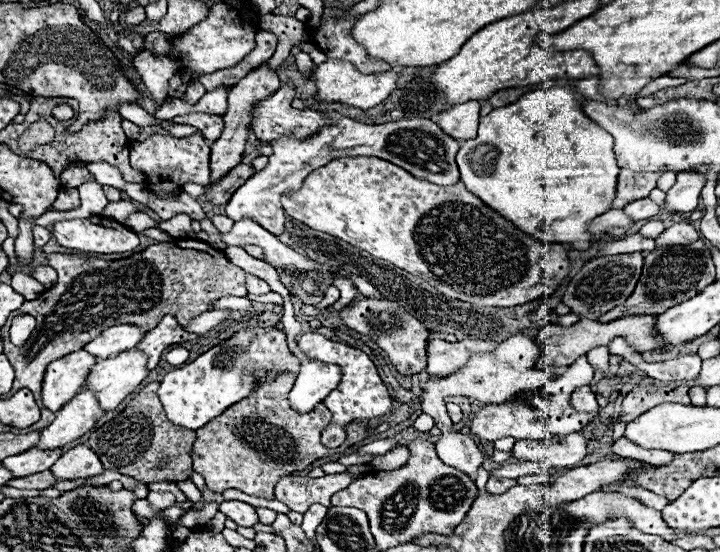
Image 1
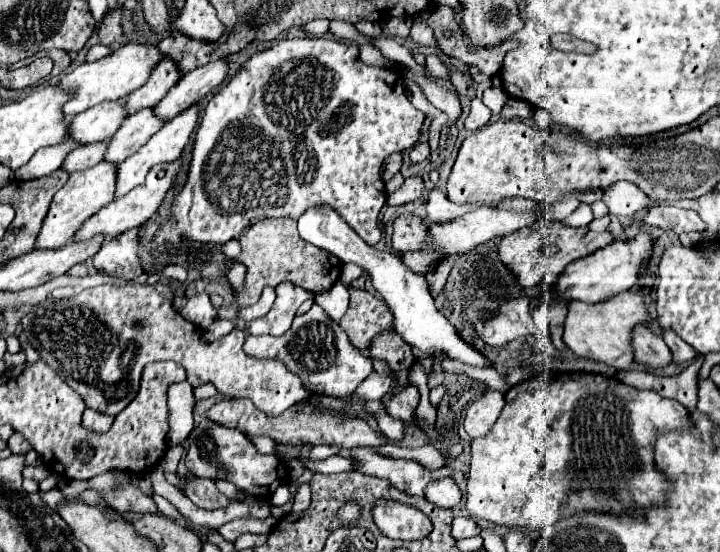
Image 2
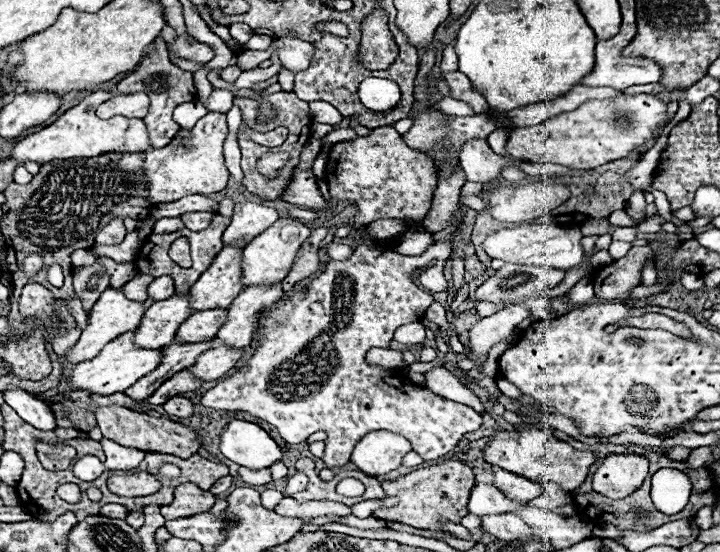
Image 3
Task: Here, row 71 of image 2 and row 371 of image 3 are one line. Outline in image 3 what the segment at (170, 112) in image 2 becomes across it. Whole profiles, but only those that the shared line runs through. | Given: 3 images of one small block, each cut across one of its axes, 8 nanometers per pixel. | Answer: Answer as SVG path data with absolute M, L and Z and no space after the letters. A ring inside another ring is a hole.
M234 346L210 348L198 356L196 364L190 366L190 370L194 372L196 378L210 382L222 378L228 370L232 370L242 356L244 356L244 348L234 348Z

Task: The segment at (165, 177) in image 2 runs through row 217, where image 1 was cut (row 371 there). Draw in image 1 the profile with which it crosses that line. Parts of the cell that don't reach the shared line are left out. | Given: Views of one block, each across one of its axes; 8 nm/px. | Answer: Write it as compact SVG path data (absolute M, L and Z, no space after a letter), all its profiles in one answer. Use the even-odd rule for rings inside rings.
M124 350L114 358L98 360L84 384L86 390L96 390L98 400L106 412L114 410L136 386L150 374L146 368L148 356L140 350Z

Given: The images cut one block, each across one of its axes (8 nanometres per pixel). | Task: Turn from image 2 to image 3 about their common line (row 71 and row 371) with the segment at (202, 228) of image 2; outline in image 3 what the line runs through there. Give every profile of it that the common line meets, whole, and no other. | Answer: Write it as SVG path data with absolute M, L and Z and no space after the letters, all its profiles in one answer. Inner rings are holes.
M398 238L358 244L348 260L330 260L326 270L310 282L306 292L298 290L290 296L290 300L284 298L274 310L270 310L270 314L260 320L260 340L246 364L234 376L210 388L200 398L200 404L226 412L250 412L252 416L258 416L276 426L288 444L306 442L308 436L324 430L328 438L325 440L322 460L329 468L340 468L348 464L356 442L372 430L392 430L394 434L404 434L404 438L408 438L412 444L412 452L420 454L422 460L436 460L448 454L464 434L478 430L482 416L472 408L436 396L428 388L414 386L410 380L384 380L392 376L394 370L368 366L364 360L370 348L388 348L396 328L422 320L424 312L434 302L434 296L420 288L414 282L414 276L418 270L428 268L434 260L446 260L452 254L452 242L442 240L428 248L428 252L422 256L402 256L394 250L396 240Z

